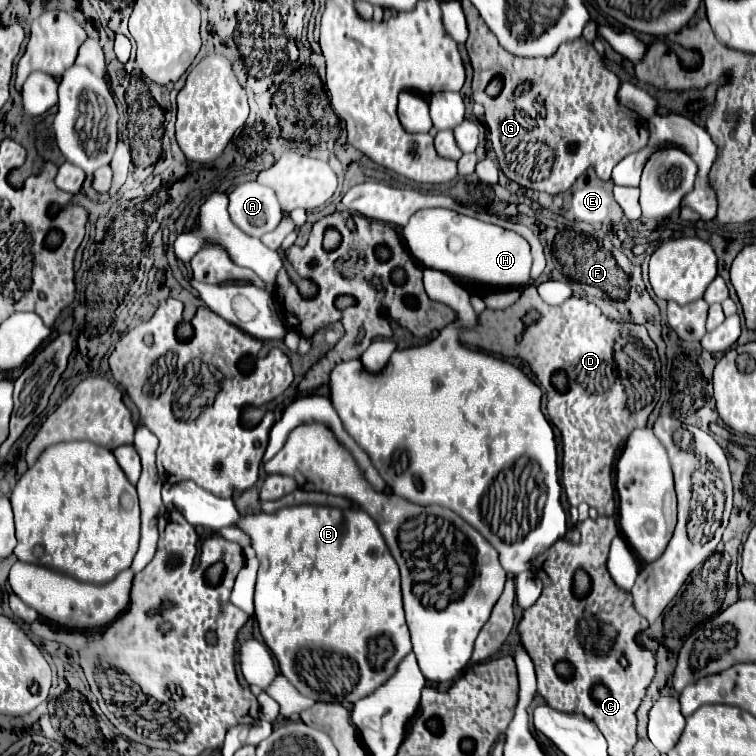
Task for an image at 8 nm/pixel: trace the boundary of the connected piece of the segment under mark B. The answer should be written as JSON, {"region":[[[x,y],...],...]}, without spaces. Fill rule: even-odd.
{"region":[[[186,484],[164,488],[164,504],[168,508],[180,510],[192,526],[238,528],[252,536],[252,548],[260,560],[254,616],[266,646],[278,660],[280,672],[302,696],[310,696],[316,702],[354,704],[362,696],[370,696],[396,672],[400,660],[412,650],[402,610],[400,572],[376,522],[362,508],[330,508],[328,512],[328,506],[302,504],[274,514],[242,514],[232,500],[218,498],[198,486],[186,488]]]}

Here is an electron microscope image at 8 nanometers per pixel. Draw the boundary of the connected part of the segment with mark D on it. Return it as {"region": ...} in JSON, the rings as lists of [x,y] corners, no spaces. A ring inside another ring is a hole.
{"region":[[[526,286],[522,290],[522,298],[514,306],[506,310],[486,310],[478,314],[478,324],[474,328],[460,330],[460,340],[464,344],[502,354],[504,358],[522,358],[530,364],[534,376],[546,392],[548,416],[562,436],[562,486],[568,502],[570,506],[586,502],[590,508],[596,508],[600,516],[612,516],[616,508],[612,468],[620,446],[636,426],[646,426],[646,420],[656,406],[656,400],[646,400],[646,404],[626,408],[626,392],[622,392],[622,384],[618,384],[618,368],[614,368],[614,340],[618,340],[618,336],[622,336],[622,324],[608,320],[592,302],[570,296],[562,302],[562,306],[550,306],[538,296],[534,286]],[[530,310],[540,314],[540,322],[534,326],[526,326],[522,322],[522,316]]]}

